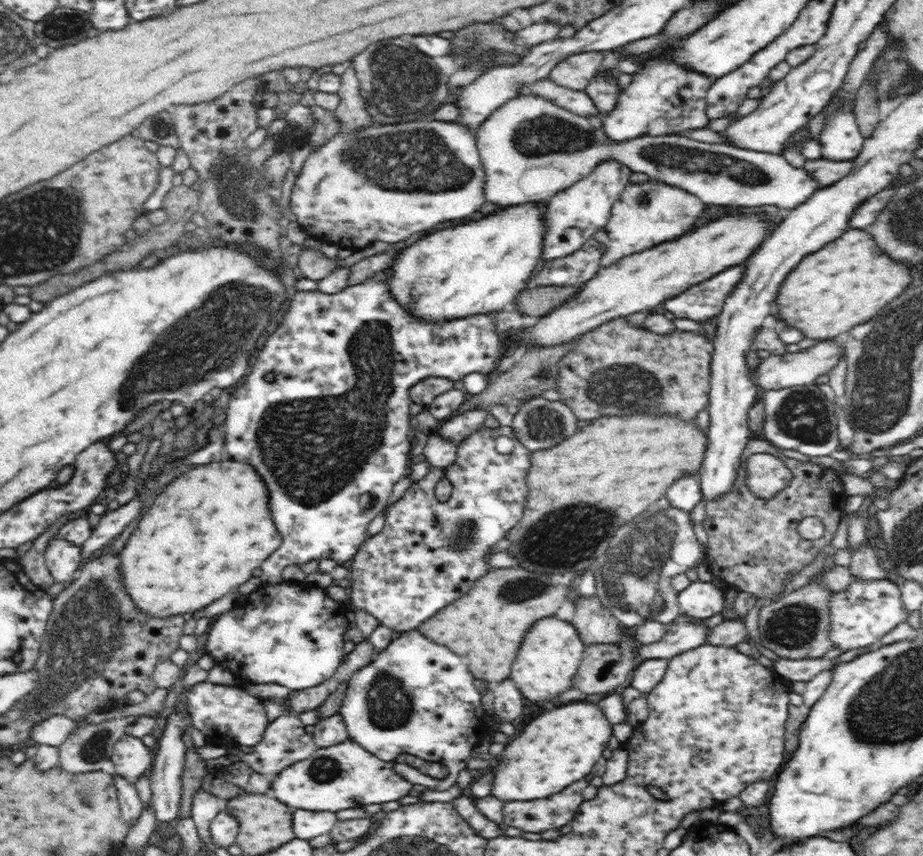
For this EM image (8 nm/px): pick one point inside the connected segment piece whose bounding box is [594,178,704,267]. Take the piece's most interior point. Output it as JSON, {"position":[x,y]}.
{"position":[646,214]}

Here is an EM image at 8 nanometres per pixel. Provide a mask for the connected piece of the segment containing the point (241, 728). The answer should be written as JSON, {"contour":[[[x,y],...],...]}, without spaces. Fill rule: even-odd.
{"contour":[[[200,682],[187,692],[186,712],[192,719],[192,726],[206,738],[228,736],[230,741],[240,745],[254,746],[262,741],[268,726],[265,706],[258,697],[250,695],[240,686],[222,686],[212,682]]]}

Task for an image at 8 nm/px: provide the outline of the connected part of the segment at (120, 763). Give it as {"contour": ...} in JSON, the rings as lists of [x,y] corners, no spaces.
{"contour":[[[125,734],[118,739],[112,750],[114,772],[126,779],[148,774],[153,766],[154,751],[140,738]]]}

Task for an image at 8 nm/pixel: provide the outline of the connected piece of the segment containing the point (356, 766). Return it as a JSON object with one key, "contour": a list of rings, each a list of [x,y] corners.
{"contour":[[[348,738],[334,746],[317,748],[312,756],[288,766],[276,774],[270,788],[280,802],[295,809],[318,813],[400,800],[410,794],[413,785],[396,773],[393,763],[380,760]]]}

